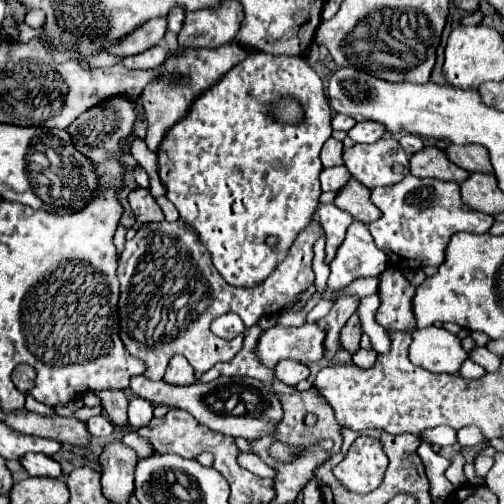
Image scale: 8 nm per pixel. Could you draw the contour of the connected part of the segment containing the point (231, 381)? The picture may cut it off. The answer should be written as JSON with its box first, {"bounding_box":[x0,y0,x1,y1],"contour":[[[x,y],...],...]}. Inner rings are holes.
{"bounding_box":[130,376,282,440],"contour":[[[134,376],[130,388],[136,396],[152,402],[164,404],[168,408],[182,408],[190,412],[198,422],[208,428],[226,434],[226,436],[242,436],[246,440],[254,440],[258,436],[270,434],[274,424],[282,418],[282,404],[278,402],[274,390],[256,378],[218,378],[208,384],[190,384],[190,386],[174,386],[164,380],[148,380],[146,376]],[[166,400],[166,402],[164,402]]]}

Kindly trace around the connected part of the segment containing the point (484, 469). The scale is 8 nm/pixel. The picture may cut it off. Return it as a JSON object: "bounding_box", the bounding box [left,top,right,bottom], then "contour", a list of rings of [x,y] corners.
{"bounding_box":[474,455,494,478],"contour":[[[483,455],[477,457],[476,459],[478,460],[475,460],[474,462],[475,471],[477,472],[477,475],[479,475],[479,477],[482,476],[481,478],[485,478],[486,474],[494,464],[494,459],[493,457]]]}

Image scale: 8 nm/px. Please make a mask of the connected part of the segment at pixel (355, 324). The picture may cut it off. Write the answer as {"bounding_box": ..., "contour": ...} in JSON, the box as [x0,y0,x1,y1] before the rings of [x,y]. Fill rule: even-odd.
{"bounding_box":[338,314,362,354],"contour":[[[354,314],[346,322],[342,332],[340,332],[340,340],[338,340],[340,342],[340,350],[346,350],[350,354],[358,352],[358,348],[360,348],[360,336],[362,336],[362,330],[360,330],[360,322],[358,322],[358,314]]]}

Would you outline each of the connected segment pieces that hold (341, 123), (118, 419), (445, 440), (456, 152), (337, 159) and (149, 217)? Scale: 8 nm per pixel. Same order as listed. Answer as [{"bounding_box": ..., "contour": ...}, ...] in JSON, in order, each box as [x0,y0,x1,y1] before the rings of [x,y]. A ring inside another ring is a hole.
[{"bounding_box":[332,114,356,132],"contour":[[[334,114],[334,118],[332,118],[332,130],[346,130],[348,132],[354,124],[356,124],[354,118],[346,118],[342,114]]]},{"bounding_box":[94,390,128,426],"contour":[[[94,390],[94,394],[100,398],[102,408],[108,412],[110,420],[116,426],[126,426],[128,424],[128,418],[126,418],[128,398],[122,390]]]},{"bounding_box":[422,426,456,446],"contour":[[[436,426],[434,430],[426,430],[426,434],[422,434],[422,440],[428,444],[452,446],[456,442],[456,430],[448,426]]]},{"bounding_box":[446,146,494,174],"contour":[[[448,146],[446,148],[448,158],[468,170],[468,172],[484,172],[484,174],[494,174],[492,166],[490,166],[490,158],[486,158],[486,150],[482,150],[482,146]]]},{"bounding_box":[320,138,342,168],"contour":[[[334,138],[326,140],[326,144],[322,148],[322,154],[320,154],[320,160],[322,160],[324,168],[340,166],[342,164],[342,142],[338,142]]]},{"bounding_box":[128,190,164,224],"contour":[[[134,190],[128,196],[128,202],[132,206],[132,212],[136,216],[138,224],[150,224],[150,222],[162,222],[164,214],[158,206],[158,202],[152,198],[148,190]]]}]

